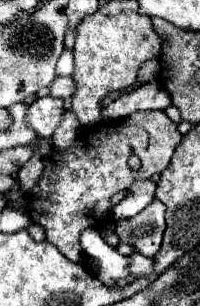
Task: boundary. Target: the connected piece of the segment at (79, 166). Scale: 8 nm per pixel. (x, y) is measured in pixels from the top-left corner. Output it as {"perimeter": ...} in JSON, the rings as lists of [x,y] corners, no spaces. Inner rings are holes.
{"perimeter":[[[136,111],[122,121],[100,123],[96,127],[90,127],[88,131],[84,129],[80,133],[80,137],[76,139],[76,143],[68,151],[52,149],[44,157],[44,173],[42,173],[38,185],[30,191],[30,205],[28,205],[30,219],[44,227],[46,241],[56,245],[64,257],[68,257],[70,261],[74,261],[78,265],[84,265],[86,257],[80,247],[80,233],[88,227],[98,227],[104,221],[104,217],[110,215],[112,195],[128,189],[138,179],[158,177],[168,167],[180,139],[182,139],[182,135],[180,135],[176,123],[172,123],[164,111]],[[130,155],[140,157],[142,167],[138,171],[128,167]]]}

